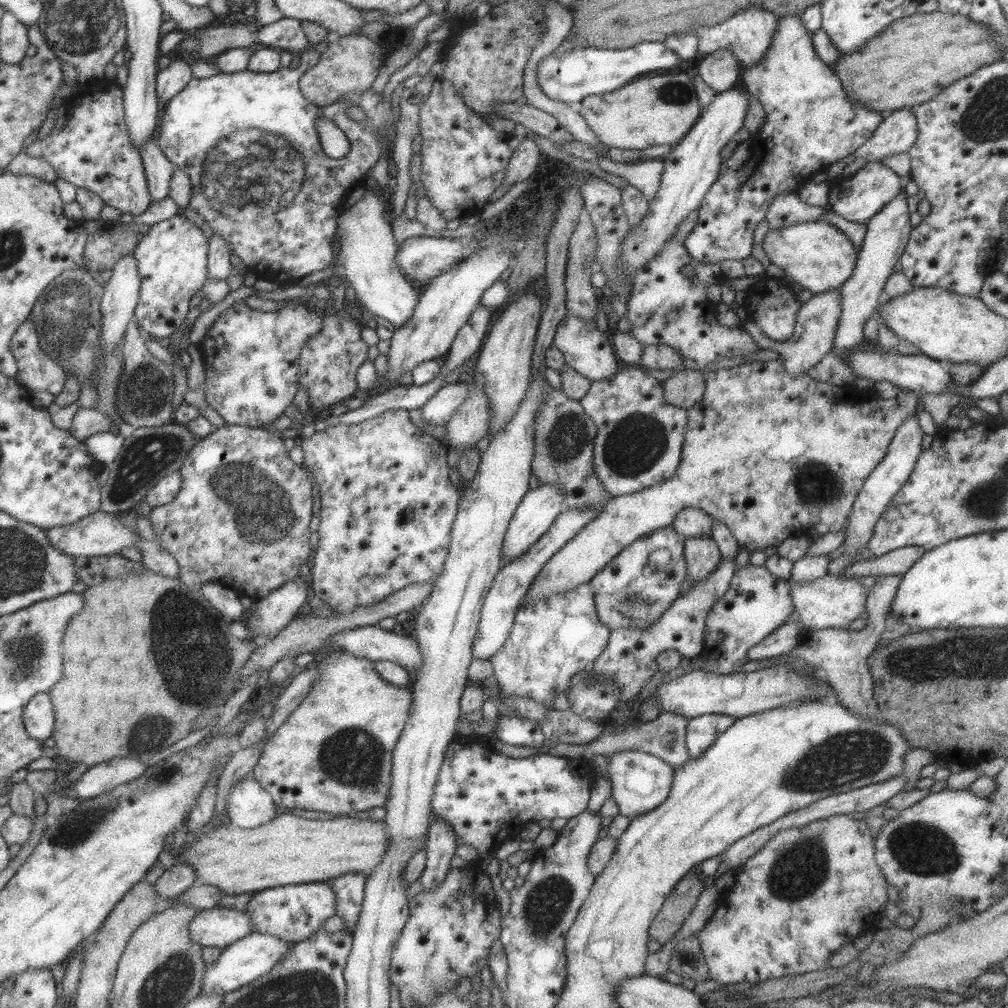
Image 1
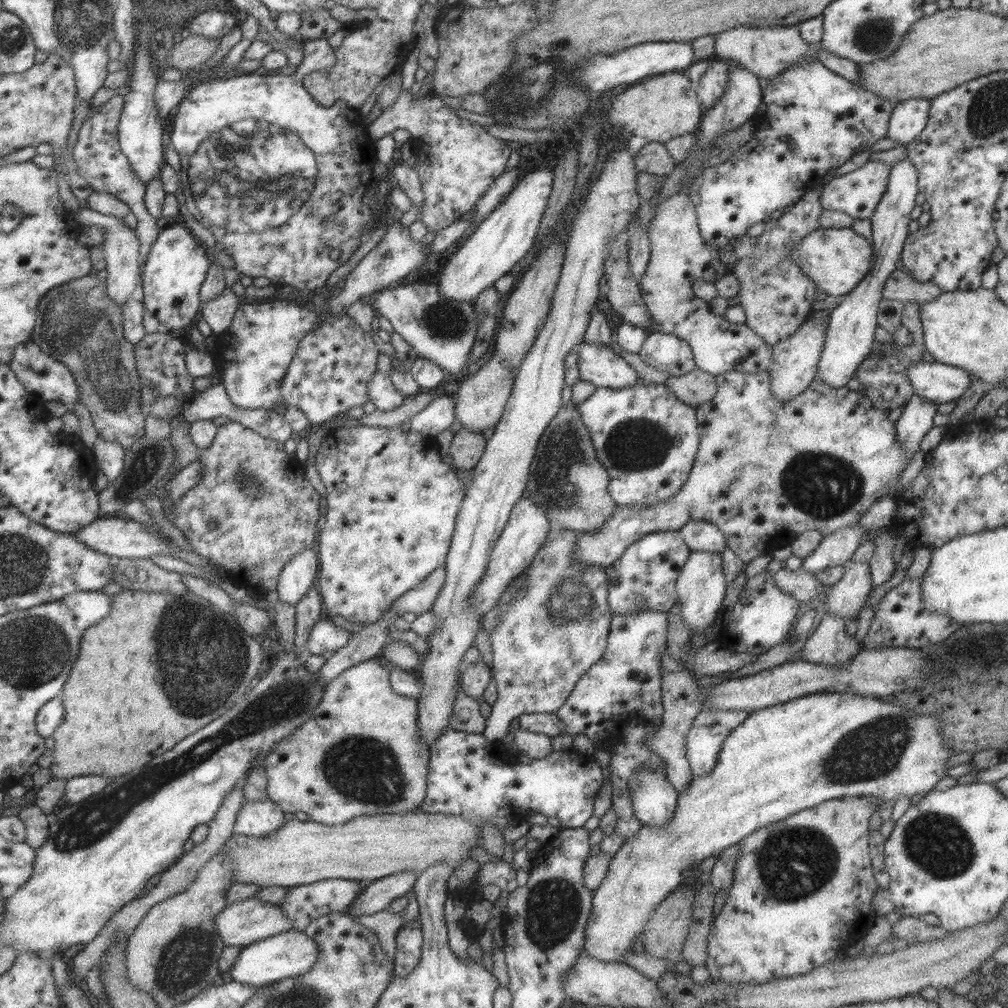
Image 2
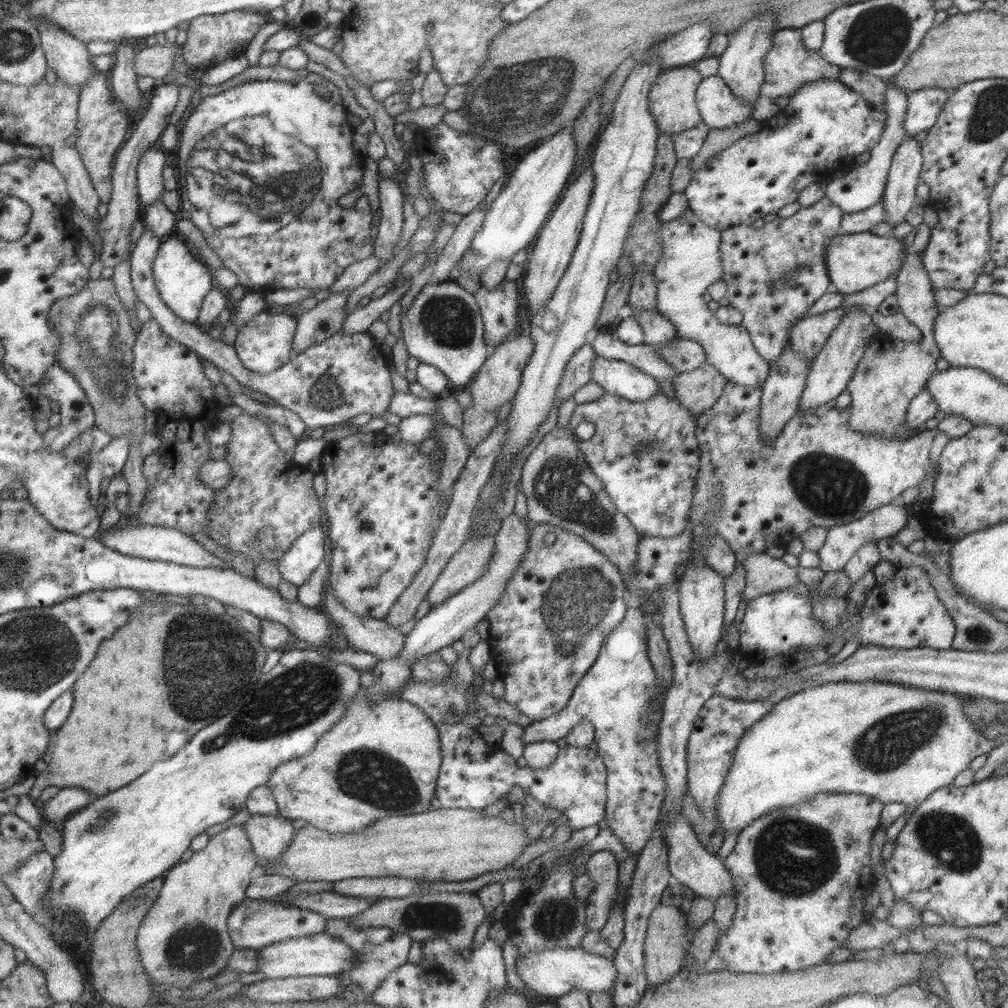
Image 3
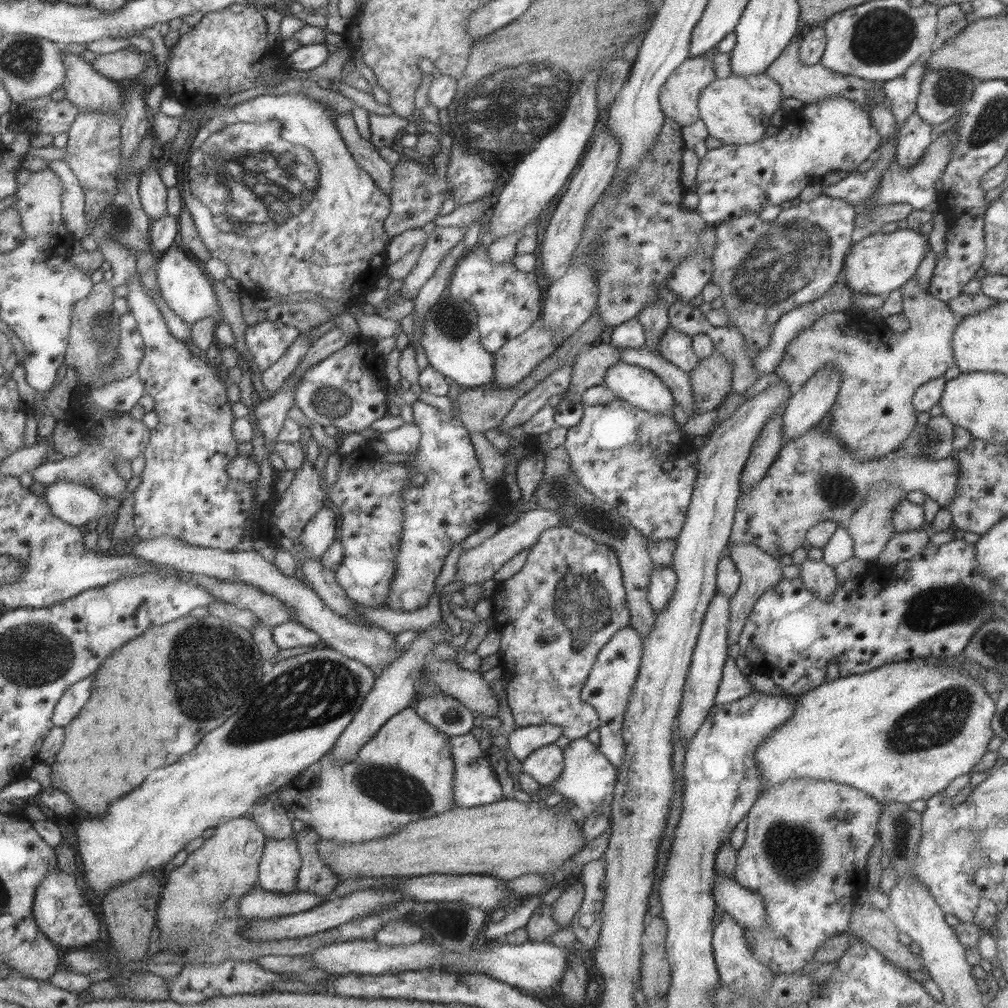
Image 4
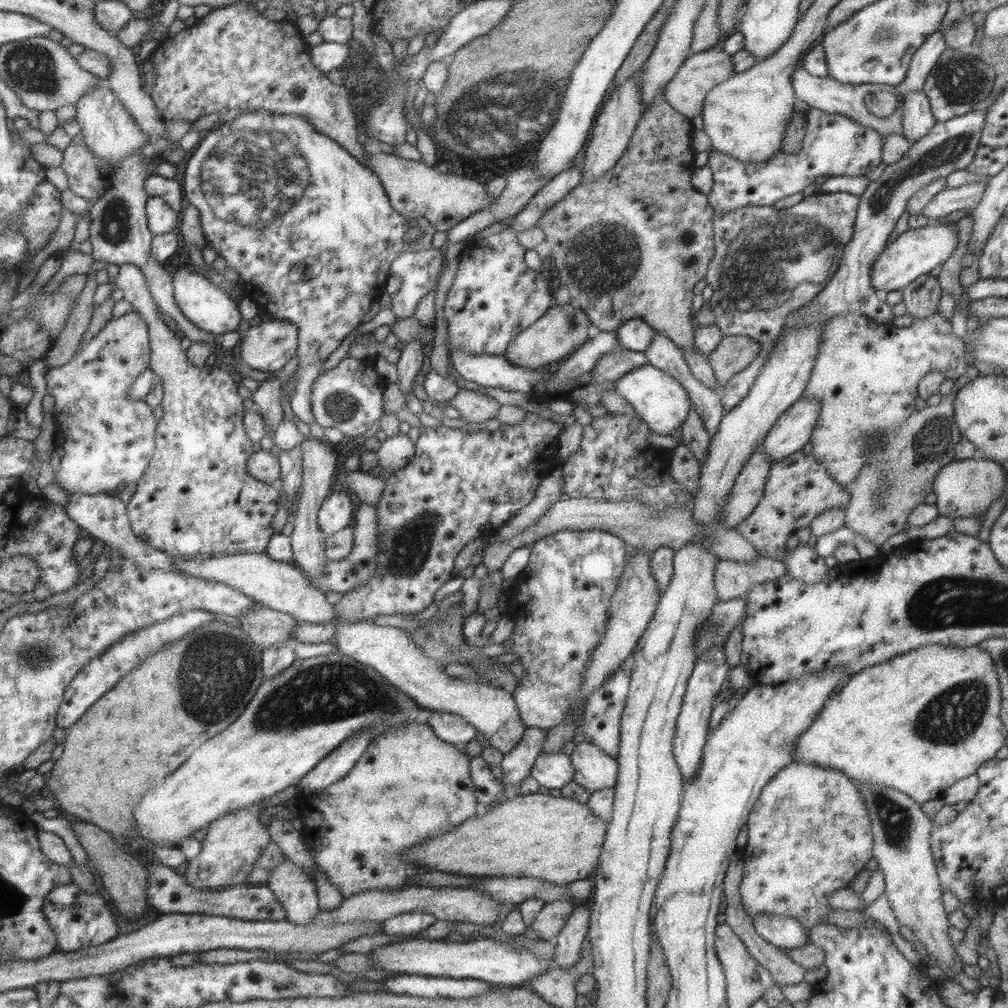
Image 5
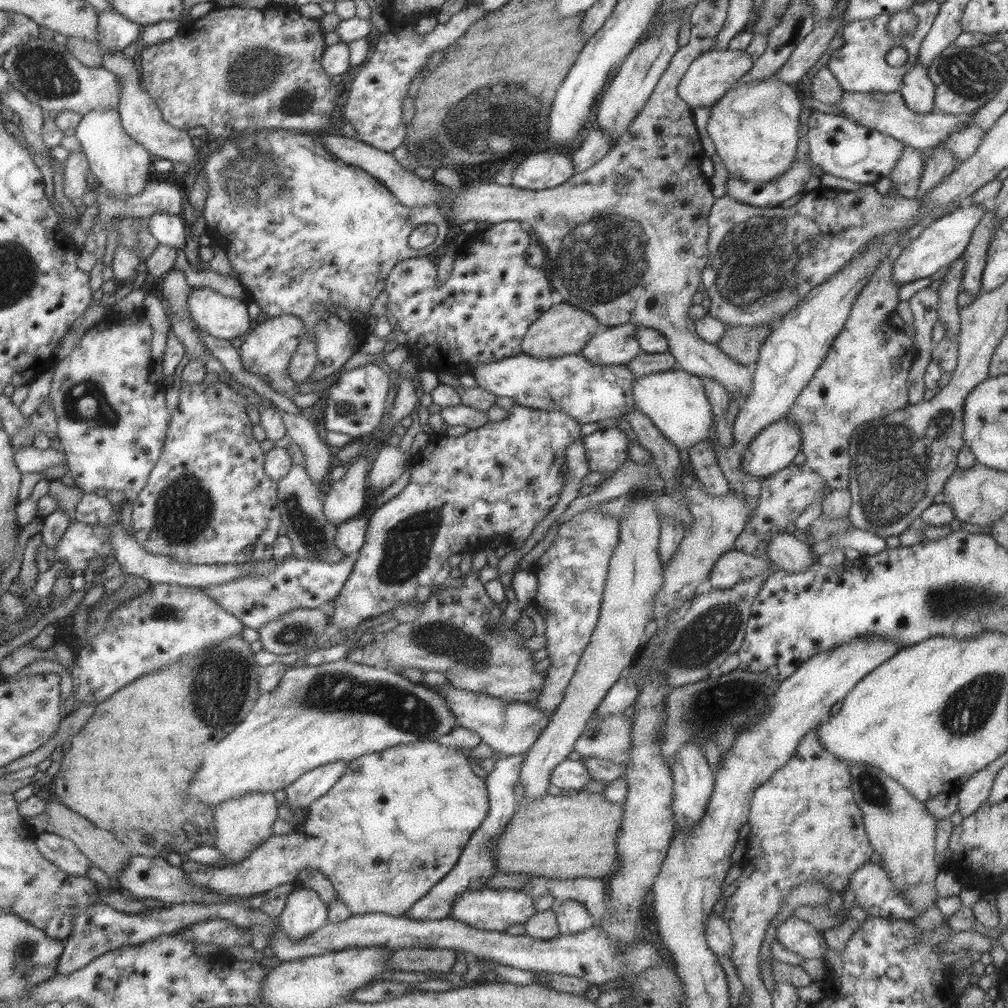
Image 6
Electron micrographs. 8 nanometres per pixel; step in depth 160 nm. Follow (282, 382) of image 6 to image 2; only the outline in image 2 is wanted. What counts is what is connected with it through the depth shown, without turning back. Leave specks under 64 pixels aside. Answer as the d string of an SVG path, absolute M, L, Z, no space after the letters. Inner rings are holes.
M277 296L272 302L261 304L238 303L233 318L229 326L222 332L217 333L217 348L214 353L210 353L214 361L216 372L219 374L220 384L231 405L237 408L264 408L271 410L274 406L283 404L281 398L281 381L285 377L285 371L295 355L298 342L314 328L318 315L314 311L308 310L306 304L296 302L295 297L286 300L284 296Z

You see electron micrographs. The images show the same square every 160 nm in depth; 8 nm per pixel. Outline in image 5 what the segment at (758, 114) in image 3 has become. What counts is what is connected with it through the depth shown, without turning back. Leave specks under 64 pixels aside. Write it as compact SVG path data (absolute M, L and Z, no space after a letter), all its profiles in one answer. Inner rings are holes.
M797 65L790 76L791 86L794 90L794 95L801 102L805 102L807 106L815 109L821 109L828 114L842 114L850 119L856 120L859 124L868 126L873 130L876 130L881 135L887 133L897 133L902 136L901 128L901 100L899 104L896 104L897 110L895 110L895 118L888 117L875 117L872 113L867 111L865 105L863 105L863 96L868 92L877 93L883 90L895 90L891 85L876 85L873 84L849 84L836 81L832 76L828 74L822 77L816 77L809 74L803 67Z

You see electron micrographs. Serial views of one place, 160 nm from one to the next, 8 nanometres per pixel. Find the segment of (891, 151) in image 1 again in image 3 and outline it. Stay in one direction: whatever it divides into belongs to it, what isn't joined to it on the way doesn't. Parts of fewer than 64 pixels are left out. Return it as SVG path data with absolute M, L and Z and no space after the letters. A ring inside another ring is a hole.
M920 88L908 92L903 115L903 130L906 135L915 135L930 129L936 121L937 113L942 108L953 89Z

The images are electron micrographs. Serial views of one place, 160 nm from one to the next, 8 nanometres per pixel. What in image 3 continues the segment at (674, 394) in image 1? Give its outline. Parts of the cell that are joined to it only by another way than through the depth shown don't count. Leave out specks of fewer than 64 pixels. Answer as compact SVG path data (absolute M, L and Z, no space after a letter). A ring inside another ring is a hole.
M707 363L685 373L677 373L673 376L673 391L675 400L683 408L690 410L695 419L704 410L711 408L722 394L727 380Z

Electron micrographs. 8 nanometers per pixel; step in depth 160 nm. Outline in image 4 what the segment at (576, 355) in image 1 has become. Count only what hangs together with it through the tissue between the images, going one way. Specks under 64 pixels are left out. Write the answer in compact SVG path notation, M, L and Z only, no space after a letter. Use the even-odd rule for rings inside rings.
M617 362L615 366L609 366L603 385L616 398L637 408L649 412L649 414L672 414L674 399L672 393L663 385L658 375L646 369Z

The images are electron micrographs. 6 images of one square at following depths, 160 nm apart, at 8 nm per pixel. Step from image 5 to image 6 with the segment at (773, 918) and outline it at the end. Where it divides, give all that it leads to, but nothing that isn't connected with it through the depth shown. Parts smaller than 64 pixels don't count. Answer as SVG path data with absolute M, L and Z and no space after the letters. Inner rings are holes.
M795 915L780 922L776 926L775 934L775 938L787 950L804 959L821 957L823 949L827 947L820 931Z

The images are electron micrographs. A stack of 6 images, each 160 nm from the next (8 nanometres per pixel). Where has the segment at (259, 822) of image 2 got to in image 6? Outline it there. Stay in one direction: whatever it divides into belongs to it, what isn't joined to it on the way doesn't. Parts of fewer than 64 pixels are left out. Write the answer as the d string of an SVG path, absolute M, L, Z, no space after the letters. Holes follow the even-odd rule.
M296 883L292 889L291 894L285 900L285 908L276 916L276 920L278 920L279 928L288 934L292 941L298 941L327 922L327 906L313 890L303 888Z

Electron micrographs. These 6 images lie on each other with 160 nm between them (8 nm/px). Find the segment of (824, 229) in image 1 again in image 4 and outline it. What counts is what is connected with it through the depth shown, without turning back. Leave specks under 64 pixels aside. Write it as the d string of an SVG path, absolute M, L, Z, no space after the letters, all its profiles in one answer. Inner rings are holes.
M896 229L893 232L866 234L848 246L844 254L841 277L852 292L860 295L888 294L901 288L902 284L914 276L918 262L929 249L927 235L917 229Z

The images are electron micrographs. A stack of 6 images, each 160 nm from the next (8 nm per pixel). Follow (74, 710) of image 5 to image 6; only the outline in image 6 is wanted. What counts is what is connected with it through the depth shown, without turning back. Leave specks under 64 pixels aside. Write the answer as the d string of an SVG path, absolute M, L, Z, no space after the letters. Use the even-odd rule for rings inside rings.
M153 583L139 597L119 602L107 617L103 631L97 637L93 637L89 644L81 646L78 650L73 666L70 668L72 675L70 692L73 694L74 710L80 706L105 700L107 696L111 696L134 678L169 666L183 655L198 653L199 649L223 643L233 636L241 638L242 627L243 624L232 614L205 596L200 587L189 588L175 583Z

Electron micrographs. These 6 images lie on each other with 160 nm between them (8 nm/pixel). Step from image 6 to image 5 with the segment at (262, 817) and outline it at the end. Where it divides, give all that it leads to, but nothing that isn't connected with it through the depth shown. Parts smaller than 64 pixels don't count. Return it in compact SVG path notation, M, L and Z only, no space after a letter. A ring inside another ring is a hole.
M266 802L252 804L247 808L230 812L210 822L201 844L201 850L195 858L187 861L187 870L182 876L193 888L219 888L245 883L253 865L259 859L259 853L270 842L266 825L258 821L259 810L265 808Z

